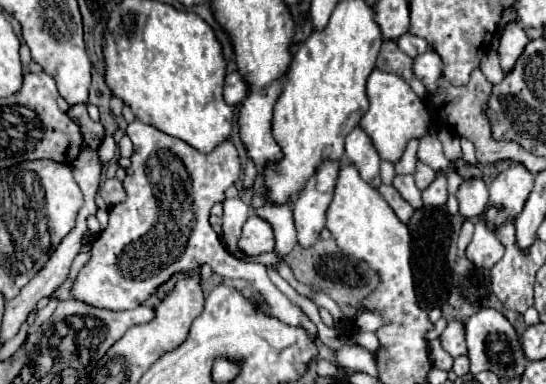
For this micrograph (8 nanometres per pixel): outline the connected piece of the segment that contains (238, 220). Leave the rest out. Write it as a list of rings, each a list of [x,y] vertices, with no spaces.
[[[240,198],[224,200],[222,240],[224,240],[224,246],[228,248],[228,252],[234,254],[236,258],[244,256],[240,252],[240,248],[238,248],[238,238],[240,238],[240,230],[242,230],[242,226],[244,226],[248,216],[250,216],[250,206],[246,206]]]

